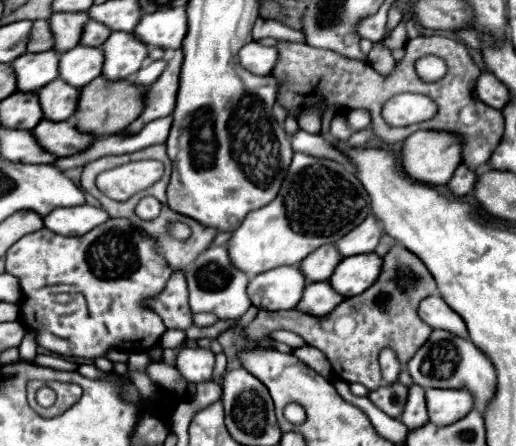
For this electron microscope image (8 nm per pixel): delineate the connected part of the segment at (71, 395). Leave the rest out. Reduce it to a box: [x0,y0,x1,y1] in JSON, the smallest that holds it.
[28,382,82,418]

